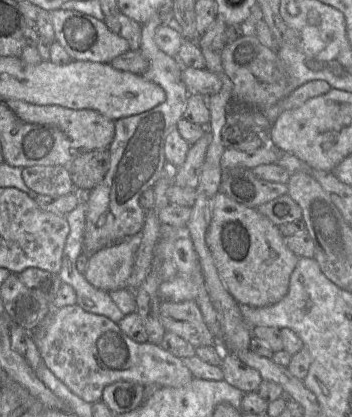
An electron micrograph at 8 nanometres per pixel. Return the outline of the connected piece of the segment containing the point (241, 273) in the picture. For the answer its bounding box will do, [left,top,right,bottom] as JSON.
[206,191,299,307]

